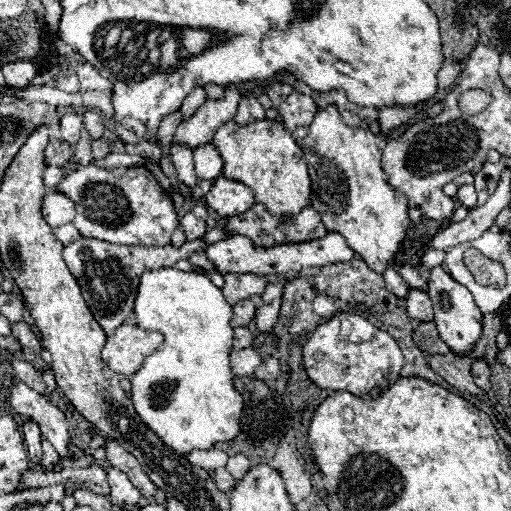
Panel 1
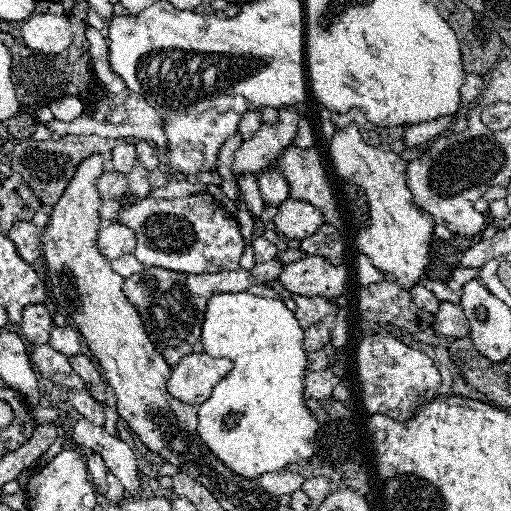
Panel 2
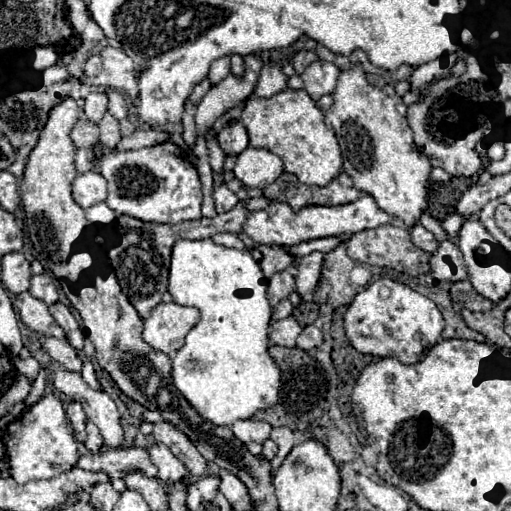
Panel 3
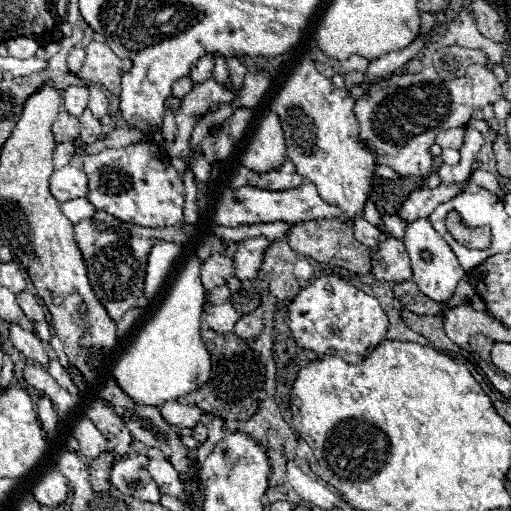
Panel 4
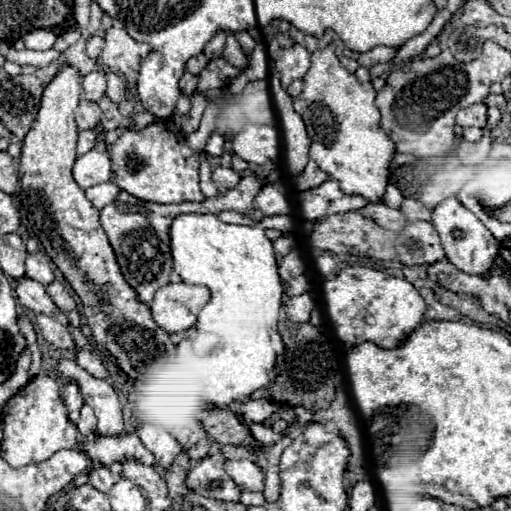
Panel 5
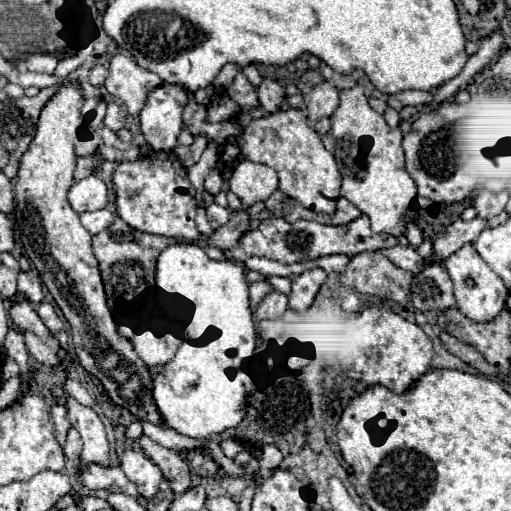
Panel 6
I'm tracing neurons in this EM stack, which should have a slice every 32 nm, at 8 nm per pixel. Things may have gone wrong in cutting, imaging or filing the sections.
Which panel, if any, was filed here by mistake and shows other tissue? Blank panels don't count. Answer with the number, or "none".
none

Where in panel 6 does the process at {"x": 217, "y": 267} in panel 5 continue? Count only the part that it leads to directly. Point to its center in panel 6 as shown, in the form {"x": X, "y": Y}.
{"x": 211, "y": 298}

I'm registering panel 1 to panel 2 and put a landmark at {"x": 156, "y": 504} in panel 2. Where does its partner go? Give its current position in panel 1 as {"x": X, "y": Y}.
{"x": 90, "y": 473}

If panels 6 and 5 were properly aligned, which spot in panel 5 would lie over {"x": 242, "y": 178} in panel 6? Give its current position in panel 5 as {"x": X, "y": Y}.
{"x": 246, "y": 140}

